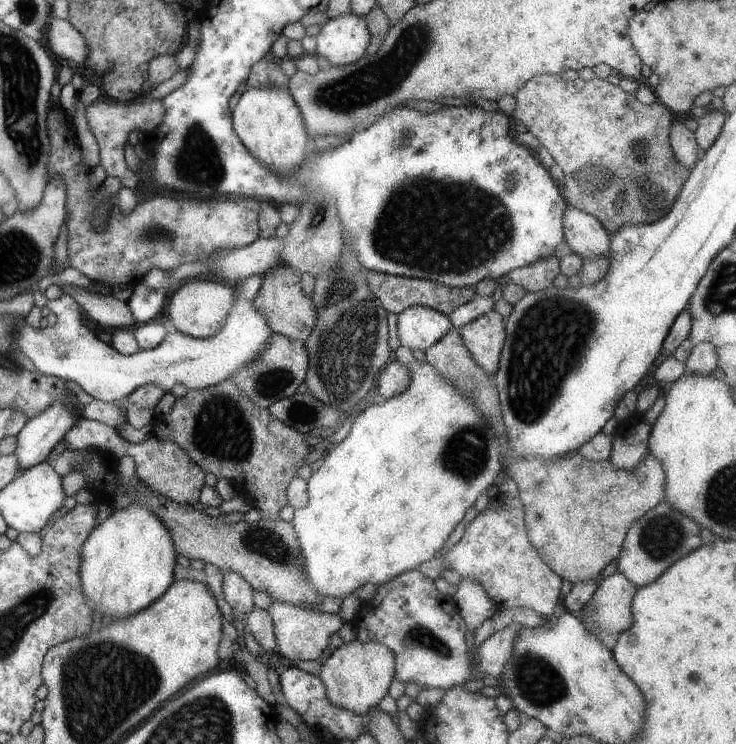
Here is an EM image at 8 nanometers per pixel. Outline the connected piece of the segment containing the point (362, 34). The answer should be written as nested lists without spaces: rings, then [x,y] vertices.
[[[353,13],[344,14],[330,19],[327,25],[322,27],[320,34],[317,36],[316,56],[322,56],[333,66],[345,66],[363,57],[370,42],[371,37],[366,20]]]

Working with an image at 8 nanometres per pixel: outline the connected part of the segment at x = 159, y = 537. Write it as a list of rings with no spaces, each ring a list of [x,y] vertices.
[[[132,504],[124,510],[114,510],[86,538],[80,558],[82,594],[86,596],[86,600],[94,604],[94,611],[100,610],[104,616],[129,615],[150,606],[156,598],[166,592],[168,586],[175,580],[177,563],[178,552],[174,548],[172,534],[166,528],[164,520],[158,516],[158,512],[154,512],[154,508],[148,508],[148,506]]]

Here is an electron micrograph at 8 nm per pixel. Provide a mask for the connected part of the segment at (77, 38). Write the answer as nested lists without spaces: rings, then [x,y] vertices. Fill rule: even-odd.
[[[54,18],[48,26],[47,40],[44,41],[50,50],[61,59],[85,64],[90,48],[84,36],[68,21]]]

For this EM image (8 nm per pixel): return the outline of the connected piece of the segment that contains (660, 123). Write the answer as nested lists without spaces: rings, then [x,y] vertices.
[[[560,75],[534,76],[514,97],[513,122],[523,123],[566,175],[561,196],[567,205],[596,216],[609,234],[622,226],[655,222],[670,211],[691,170],[684,168],[672,151],[670,130],[676,117],[663,102],[644,105],[634,93],[624,92],[615,79],[566,82]]]

